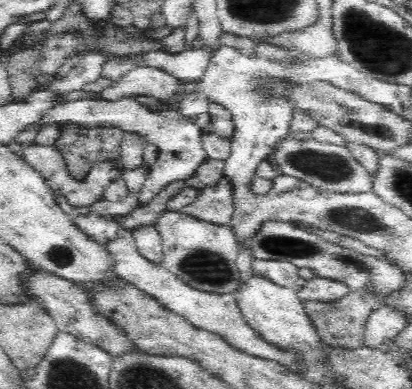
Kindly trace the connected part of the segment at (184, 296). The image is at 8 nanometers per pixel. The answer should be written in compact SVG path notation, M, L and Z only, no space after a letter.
M76 216L74 221L86 234L92 235L98 242L105 243L109 249L113 251L114 258L117 259L117 273L129 284L136 285L140 290L145 290L148 294L154 295L162 304L169 307L176 314L182 315L194 326L202 327L206 330L214 331L214 334L220 334L226 339L230 345L238 347L248 354L261 355L262 358L273 358L283 365L290 368L290 357L286 357L286 353L280 353L278 350L272 350L254 329L246 322L243 312L234 296L227 294L226 296L218 296L210 293L200 293L194 288L185 285L180 278L168 272L164 267L156 265L140 255L136 249L135 238L133 233L120 227L114 218L102 216Z

